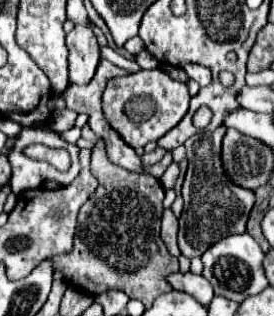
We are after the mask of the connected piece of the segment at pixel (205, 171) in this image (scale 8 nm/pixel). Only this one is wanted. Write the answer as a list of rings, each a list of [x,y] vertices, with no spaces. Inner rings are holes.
[[[220,125],[220,129],[212,133],[208,131],[198,133],[184,143],[188,151],[188,171],[182,185],[184,211],[178,217],[178,223],[180,223],[178,247],[180,247],[180,253],[188,259],[200,257],[210,245],[214,245],[222,237],[228,237],[232,233],[244,233],[248,213],[254,207],[254,193],[234,185],[224,175],[222,159],[220,159],[220,145],[222,145],[224,131],[226,127]]]

